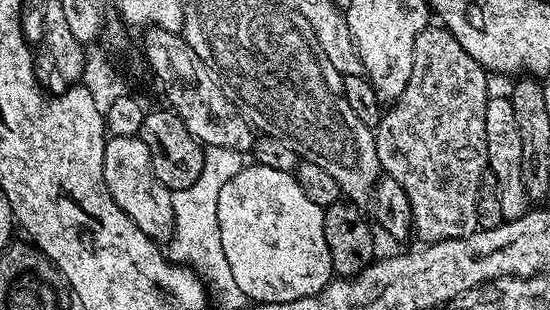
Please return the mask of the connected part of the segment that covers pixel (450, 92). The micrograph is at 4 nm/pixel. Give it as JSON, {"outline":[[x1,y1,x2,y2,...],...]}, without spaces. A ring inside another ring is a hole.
{"outline":[[430,24,421,32,414,44,414,68,410,72,410,84,406,84,402,96,387,107,386,113,381,117,380,125,375,127,376,151,378,152,381,171,387,177,398,180,398,184,402,184,402,188,412,205,413,231,420,232,420,230,424,230,423,241,425,243,441,242,447,238,465,238,475,234,478,229,478,204,476,203,478,200,478,184,480,183,481,174,484,173,488,165,486,104,490,97,490,91,488,91,487,77,489,78,489,75,484,67,476,63,474,56,470,56,470,52,466,52,466,48,462,48,462,44,458,44,458,40,449,30,444,29,443,25,440,24]]}

